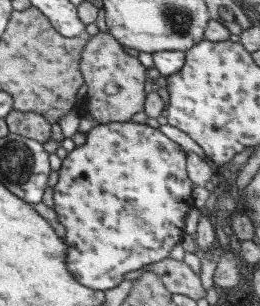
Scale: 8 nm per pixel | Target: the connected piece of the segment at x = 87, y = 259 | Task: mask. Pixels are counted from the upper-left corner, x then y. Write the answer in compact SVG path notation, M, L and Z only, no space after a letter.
M129 120L120 122L112 121L109 123L100 123L84 133L85 142L80 146L75 146L68 155L61 160L61 165L57 170L58 179L52 187L52 198L57 219L66 230L66 237L62 240L66 243L67 251L65 256L66 270L73 275L76 282L82 283L82 286L94 290L108 290L118 286L122 281L122 275L132 270L145 267L146 265L160 262L168 257L174 244L180 243L184 230L184 217L193 204L190 196L191 182L187 177L185 169L185 153L181 147L169 140L157 128L152 128L145 124L132 123Z

